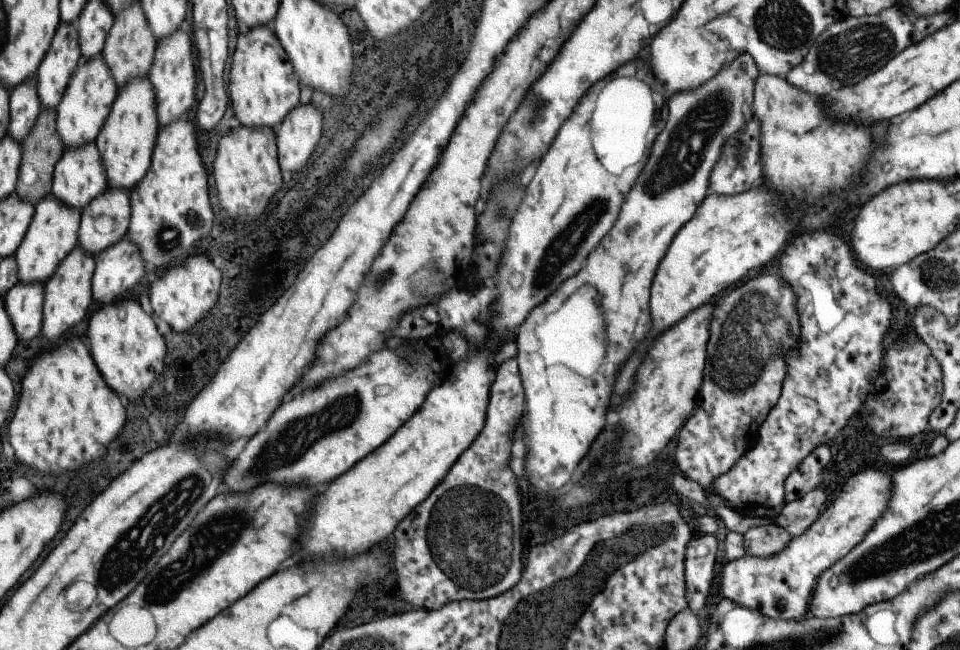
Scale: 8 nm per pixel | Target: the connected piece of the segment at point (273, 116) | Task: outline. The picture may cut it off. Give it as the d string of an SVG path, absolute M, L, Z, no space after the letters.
M259 24L236 38L232 62L229 66L229 93L231 108L240 125L247 128L267 126L275 129L281 120L298 104L299 82L287 54L275 34Z

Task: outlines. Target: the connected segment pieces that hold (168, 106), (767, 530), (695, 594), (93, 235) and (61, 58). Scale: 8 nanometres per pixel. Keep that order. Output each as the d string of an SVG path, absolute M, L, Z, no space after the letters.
M177 28L167 38L156 42L153 60L148 70L148 80L155 92L155 112L158 128L165 128L167 124L185 116L185 112L193 106L195 96L195 66L191 59L191 44L187 32Z
M775 524L751 527L742 536L744 554L755 558L767 558L781 552L790 539L788 532Z
M702 535L695 540L695 546L695 554L691 554L689 546L685 549L683 566L687 608L697 614L703 608L711 586L717 538L715 535Z
M106 187L105 192L101 192L85 208L81 208L77 231L77 244L81 246L81 250L85 250L87 254L95 257L103 248L119 242L121 238L126 236L129 215L130 204L128 191L123 190L123 188Z
M60 22L35 74L42 108L56 108L80 56L75 23Z

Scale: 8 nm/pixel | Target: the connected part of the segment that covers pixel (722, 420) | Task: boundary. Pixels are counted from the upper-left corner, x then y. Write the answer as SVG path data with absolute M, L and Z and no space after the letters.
M757 276L755 280L735 286L713 306L709 340L705 346L703 382L699 390L701 402L681 426L677 434L677 448L673 452L680 474L701 486L704 493L702 502L709 502L713 508L722 506L724 500L713 488L715 478L727 472L747 450L755 446L759 425L776 405L781 392L781 382L785 378L785 354L799 342L797 316L795 294L775 276Z

